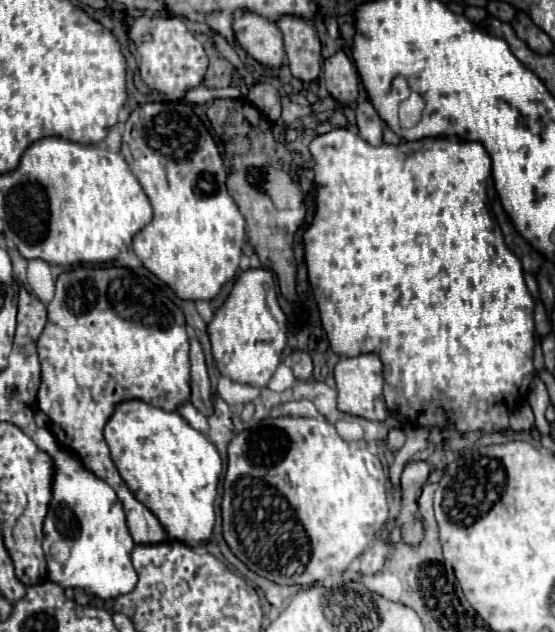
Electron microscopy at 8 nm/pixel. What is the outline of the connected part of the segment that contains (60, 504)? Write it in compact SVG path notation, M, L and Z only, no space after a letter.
M37 429L33 435L35 445L45 451L53 465L53 487L51 487L51 503L43 524L42 548L51 549L55 541L71 539L71 555L65 563L55 561L47 555L49 579L59 583L61 587L79 587L91 595L101 599L115 599L119 595L131 593L137 585L137 573L131 565L131 551L135 547L127 523L123 505L117 499L115 491L95 473L91 473L73 453L59 447L49 429Z

